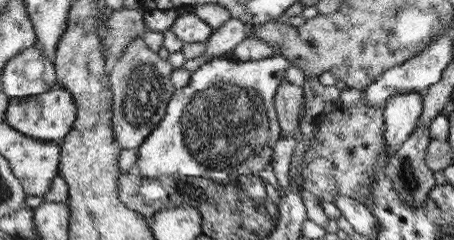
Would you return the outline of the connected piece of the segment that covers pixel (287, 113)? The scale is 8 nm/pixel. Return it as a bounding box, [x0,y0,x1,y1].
[276,82,304,136]

